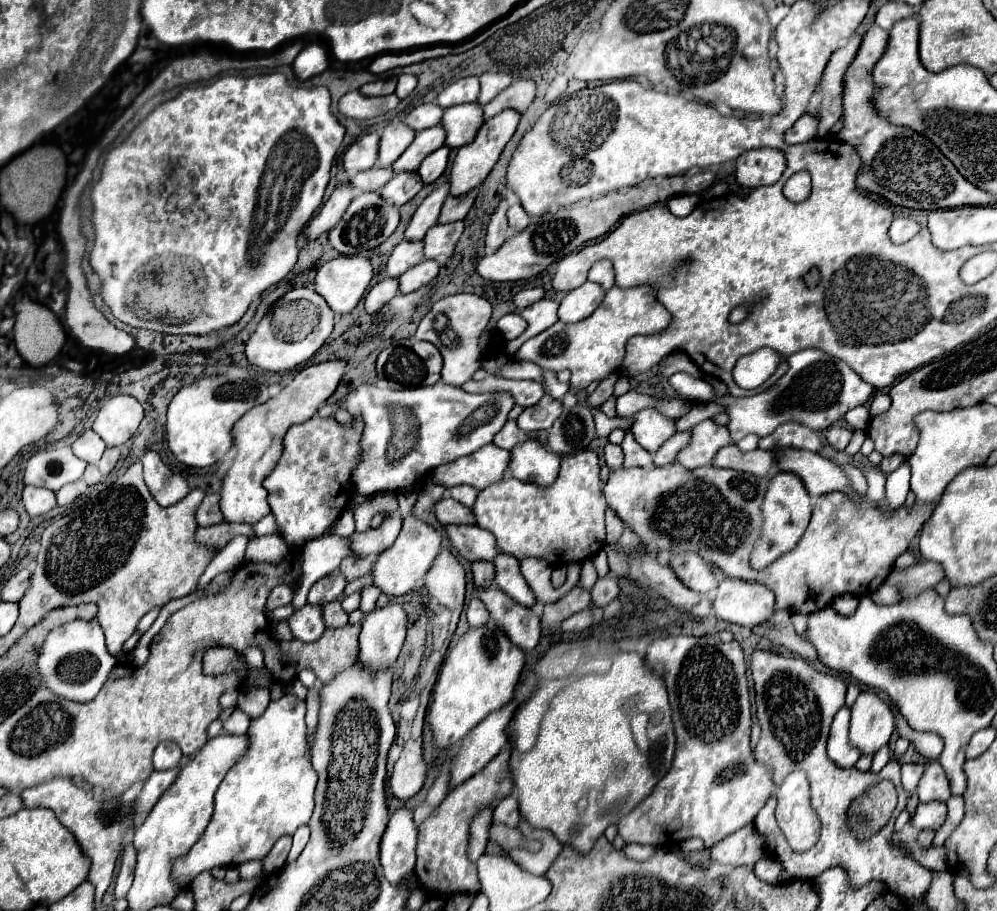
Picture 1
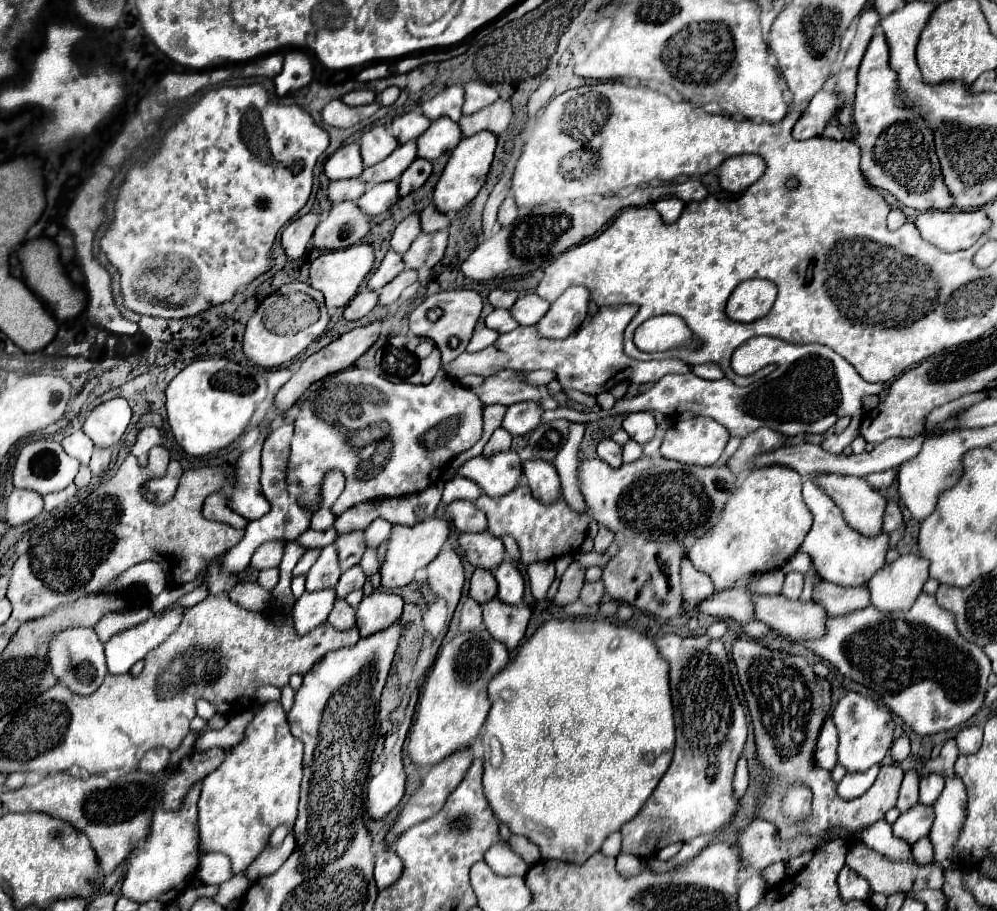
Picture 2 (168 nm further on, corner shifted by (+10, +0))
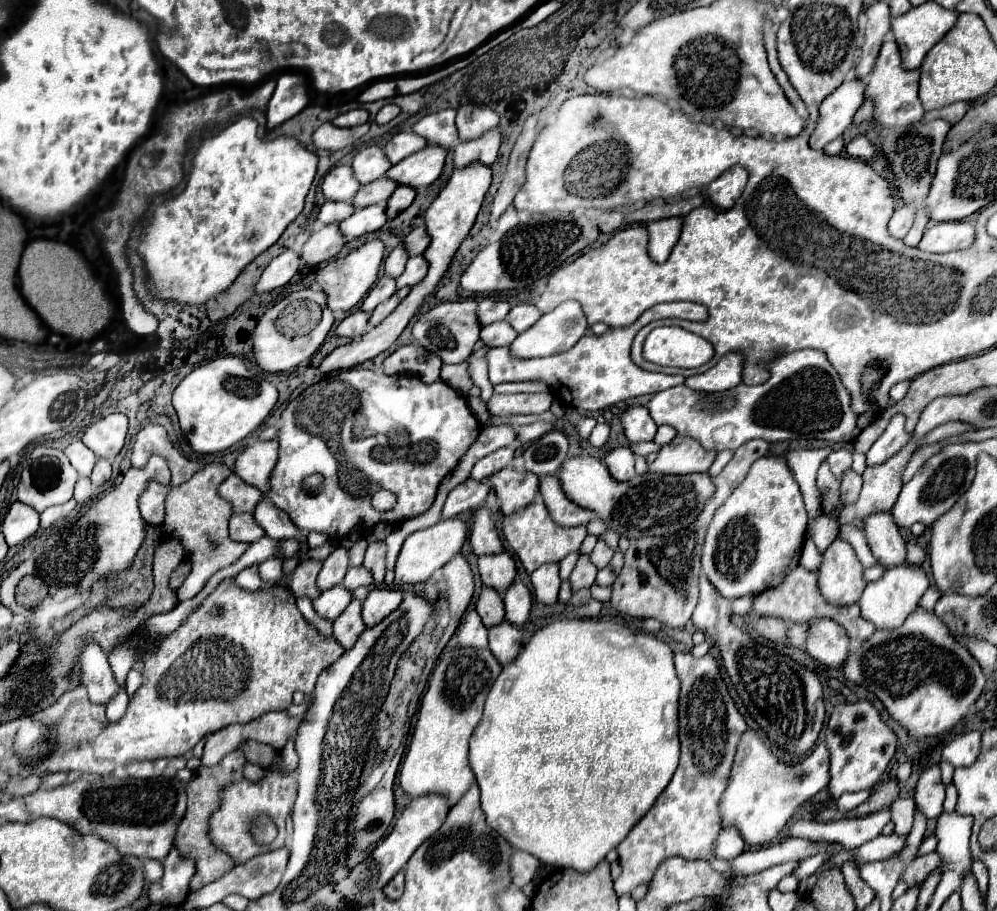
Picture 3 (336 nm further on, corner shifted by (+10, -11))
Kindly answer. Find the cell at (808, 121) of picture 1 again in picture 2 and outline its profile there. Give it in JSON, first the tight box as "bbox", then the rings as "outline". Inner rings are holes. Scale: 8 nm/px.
{"bbox":[792,89,840,139],"outline":[[[826,89],[818,91],[814,95],[814,99],[810,101],[810,105],[806,107],[806,111],[802,113],[802,117],[796,121],[796,125],[792,129],[792,137],[810,139],[810,137],[822,135],[828,121],[836,115],[838,107],[840,107],[840,99],[836,93],[826,91]]]}

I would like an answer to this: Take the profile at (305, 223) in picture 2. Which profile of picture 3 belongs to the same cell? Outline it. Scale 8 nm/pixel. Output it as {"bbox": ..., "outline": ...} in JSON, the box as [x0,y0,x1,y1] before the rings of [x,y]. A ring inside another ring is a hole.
{"bbox":[256,250,300,294],"outline":[[[286,250],[278,258],[274,258],[262,272],[260,280],[256,282],[256,294],[272,292],[274,288],[284,286],[300,268],[300,258],[296,250]]]}

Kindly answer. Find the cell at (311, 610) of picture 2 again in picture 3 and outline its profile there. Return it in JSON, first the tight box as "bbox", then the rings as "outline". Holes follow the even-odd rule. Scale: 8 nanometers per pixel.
{"bbox":[314,584,352,620],"outline":[[[342,584],[334,586],[334,590],[322,592],[318,600],[314,600],[314,610],[318,616],[326,620],[336,620],[352,602],[352,592],[346,590]]]}

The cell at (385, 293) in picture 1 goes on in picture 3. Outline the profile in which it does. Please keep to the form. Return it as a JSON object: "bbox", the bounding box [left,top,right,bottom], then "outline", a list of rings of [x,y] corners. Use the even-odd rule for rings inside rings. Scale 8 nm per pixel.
{"bbox":[336,310,370,338],"outline":[[[356,310],[356,312],[352,312],[350,316],[346,316],[346,318],[338,324],[336,334],[342,336],[342,338],[356,338],[356,336],[364,334],[364,330],[366,330],[366,326],[368,326],[368,318],[370,318],[370,316],[368,316],[366,312]]]}

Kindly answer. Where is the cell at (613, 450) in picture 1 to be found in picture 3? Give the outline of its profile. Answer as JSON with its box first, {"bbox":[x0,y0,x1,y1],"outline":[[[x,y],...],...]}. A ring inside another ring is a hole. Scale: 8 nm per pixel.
{"bbox":[606,448,636,482],"outline":[[[614,448],[608,456],[606,456],[606,466],[608,466],[608,472],[614,480],[618,482],[624,482],[624,480],[630,480],[636,476],[634,472],[634,452],[630,448]]]}

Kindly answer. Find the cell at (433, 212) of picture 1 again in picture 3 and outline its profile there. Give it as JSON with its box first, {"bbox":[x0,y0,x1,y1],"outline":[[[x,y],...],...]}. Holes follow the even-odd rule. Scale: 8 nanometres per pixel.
{"bbox":[384,244,408,278],"outline":[[[400,244],[398,248],[394,248],[390,252],[390,256],[386,258],[384,262],[384,270],[390,278],[398,278],[402,272],[404,272],[404,266],[406,266],[406,260],[408,260],[408,254],[404,250],[404,244]]]}

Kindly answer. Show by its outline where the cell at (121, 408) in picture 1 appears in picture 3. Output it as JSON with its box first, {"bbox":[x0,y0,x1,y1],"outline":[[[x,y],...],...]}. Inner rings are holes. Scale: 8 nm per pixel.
{"bbox":[82,414,128,460],"outline":[[[110,414],[92,424],[82,436],[82,442],[96,456],[114,460],[124,446],[126,432],[128,432],[128,418],[124,414]]]}

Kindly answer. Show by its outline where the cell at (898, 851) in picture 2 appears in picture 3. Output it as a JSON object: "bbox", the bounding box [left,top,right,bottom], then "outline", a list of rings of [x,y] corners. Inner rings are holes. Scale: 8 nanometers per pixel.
{"bbox":[788,808,892,850],"outline":[[[882,808],[868,816],[858,818],[840,818],[834,822],[806,822],[806,820],[794,820],[788,826],[790,836],[806,838],[812,842],[824,842],[824,844],[840,844],[842,848],[850,850],[856,848],[872,838],[876,838],[882,828],[892,820],[890,808]]]}

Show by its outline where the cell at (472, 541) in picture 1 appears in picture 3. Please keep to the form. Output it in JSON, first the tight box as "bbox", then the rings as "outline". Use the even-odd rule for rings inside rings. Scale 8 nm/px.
{"bbox":[478,552,516,594],"outline":[[[508,552],[494,554],[494,556],[480,556],[478,568],[482,582],[490,588],[496,588],[500,594],[510,588],[516,580],[516,564]]]}

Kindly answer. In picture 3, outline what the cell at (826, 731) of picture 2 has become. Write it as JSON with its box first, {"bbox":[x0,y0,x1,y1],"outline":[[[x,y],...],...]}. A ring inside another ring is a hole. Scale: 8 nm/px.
{"bbox":[720,728,830,848],"outline":[[[748,728],[742,734],[736,750],[728,788],[720,798],[722,828],[734,826],[750,848],[772,842],[778,832],[790,822],[794,812],[830,782],[828,770],[830,752],[824,744],[818,744],[802,762],[784,764],[764,744],[764,740],[760,740],[760,734]]]}

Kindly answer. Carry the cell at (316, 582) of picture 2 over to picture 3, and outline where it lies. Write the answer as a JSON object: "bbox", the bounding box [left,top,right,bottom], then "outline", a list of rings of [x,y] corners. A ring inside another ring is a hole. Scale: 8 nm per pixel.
{"bbox":[318,546,348,590],"outline":[[[338,546],[326,560],[324,560],[324,566],[318,574],[318,586],[320,590],[328,590],[336,584],[340,584],[346,576],[346,570],[348,570],[348,550]]]}

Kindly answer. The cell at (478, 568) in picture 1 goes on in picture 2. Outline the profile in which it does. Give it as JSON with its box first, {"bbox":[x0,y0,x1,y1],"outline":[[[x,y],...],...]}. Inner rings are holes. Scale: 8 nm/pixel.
{"bbox":[470,569,496,603],"outline":[[[476,569],[470,579],[470,597],[484,603],[496,595],[496,579],[488,569]]]}

